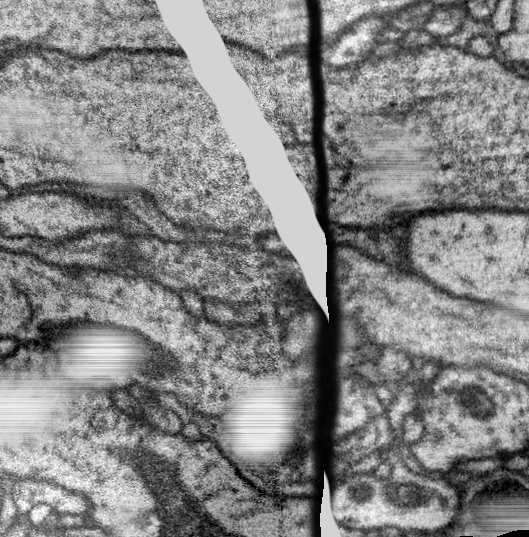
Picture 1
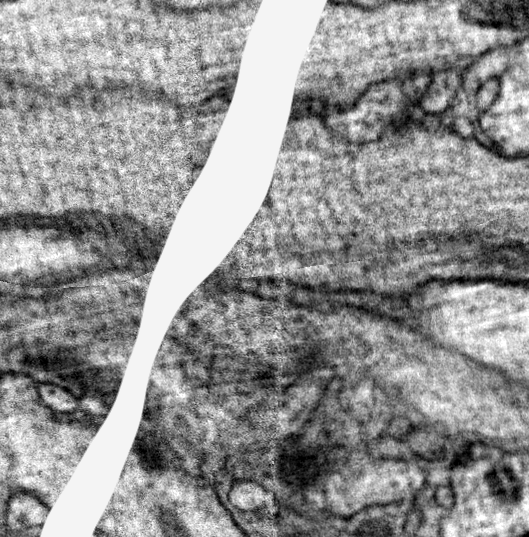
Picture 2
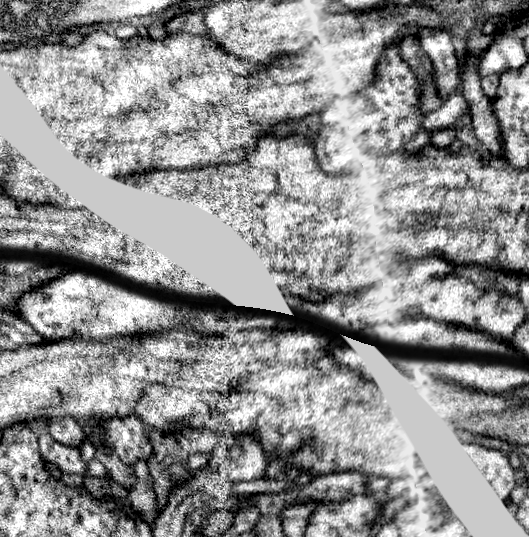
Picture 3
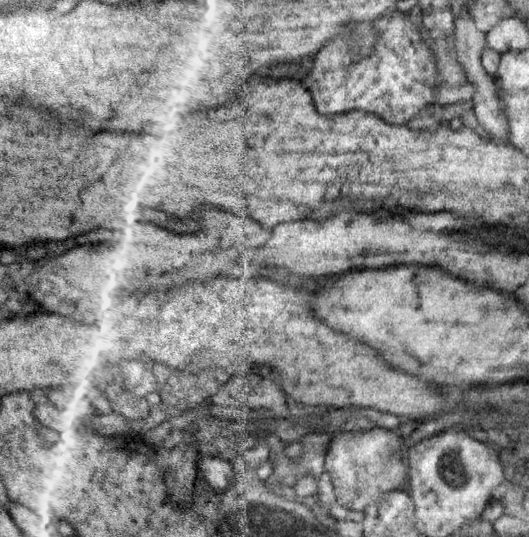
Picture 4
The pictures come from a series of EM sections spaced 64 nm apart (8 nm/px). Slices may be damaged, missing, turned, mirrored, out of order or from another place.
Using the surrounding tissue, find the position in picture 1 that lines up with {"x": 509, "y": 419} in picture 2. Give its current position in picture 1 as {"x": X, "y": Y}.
{"x": 479, "y": 347}

